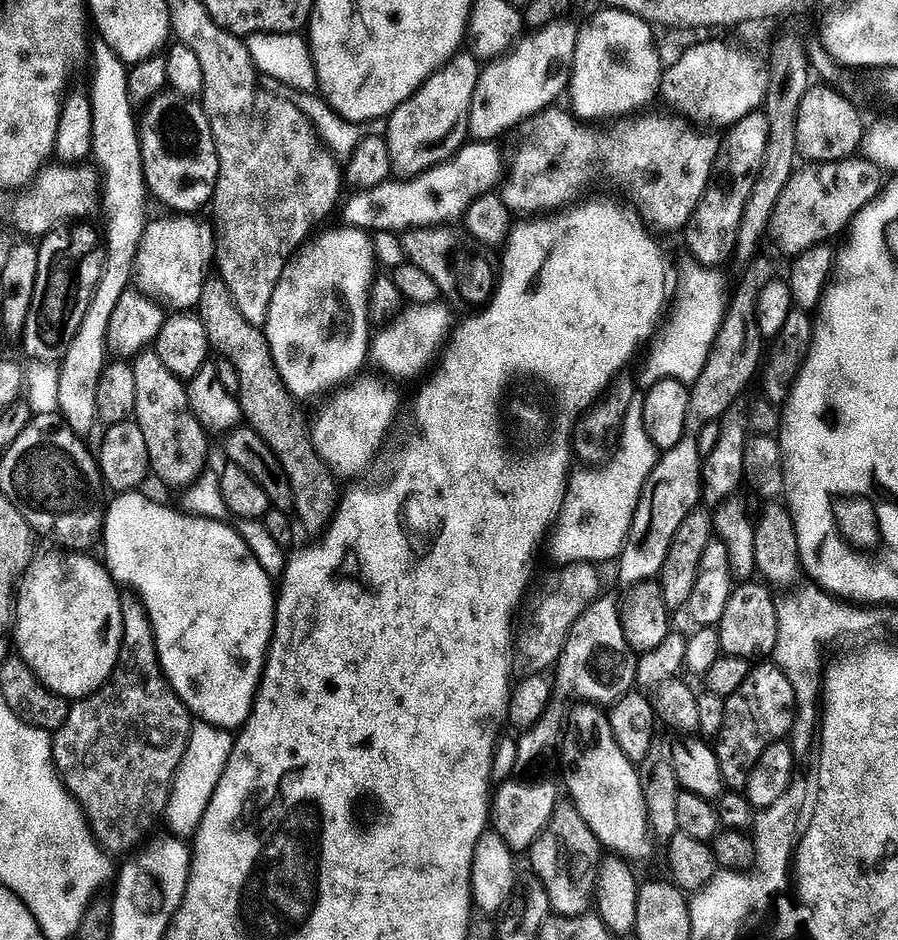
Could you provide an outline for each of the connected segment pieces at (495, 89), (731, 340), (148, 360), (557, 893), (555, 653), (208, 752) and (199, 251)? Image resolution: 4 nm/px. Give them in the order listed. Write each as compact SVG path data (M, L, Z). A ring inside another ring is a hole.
M555 22L525 35L507 54L493 59L492 64L480 73L472 106L468 110L466 124L472 127L477 141L495 141L511 128L519 129L533 116L551 109L560 95L570 88L567 71L556 72L560 67L571 65L576 57L577 25Z
M757 255L744 270L744 281L736 290L736 297L731 297L727 305L720 333L712 343L706 366L699 369L697 378L690 384L688 409L686 410L686 430L692 436L692 444L700 445L700 435L708 424L723 421L727 412L737 407L736 399L748 388L748 383L756 376L760 368L760 359L764 356L766 338L760 332L756 311L758 300L765 286L777 279L776 264L768 256Z
M144 350L132 364L134 383L138 390L134 422L146 438L150 450L151 471L168 484L190 486L205 471L208 460L208 436L199 418L192 412L185 381L178 379L162 362L155 350Z
M561 803L550 818L546 830L530 849L535 879L550 894L550 902L555 915L564 917L586 916L593 911L596 881L602 863L600 839L590 830L586 818L578 814L571 803Z
M577 562L563 565L562 570L552 580L552 593L540 600L536 613L532 616L532 625L524 632L524 638L518 644L518 660L528 667L527 671L532 674L544 674L555 669L560 660L562 650L566 650L566 642L574 630L574 626L582 614L594 600L600 599L605 591L604 580L595 563Z
M193 723L192 737L188 743L186 754L176 772L176 781L172 787L172 797L168 803L166 824L173 833L181 838L195 837L200 828L202 818L214 798L214 790L218 790L218 782L222 782L222 774L228 765L232 753L234 736L231 731L215 728L213 724Z
M168 214L168 217L165 218L165 220L156 220L154 219L147 225L147 228L144 232L144 237L141 239L140 248L137 251L136 256L136 263L135 263L135 271L134 276L135 279L140 283L139 287L143 289L145 293L151 294L153 297L159 298L161 301L169 300L170 303L173 304L173 309L176 310L192 310L199 305L200 301L204 298L204 282L205 280L209 279L210 272L208 272L208 263L213 263L214 260L214 252L212 256L212 228L208 224L203 224L202 221L196 220L200 219L197 218L195 215L192 214Z

